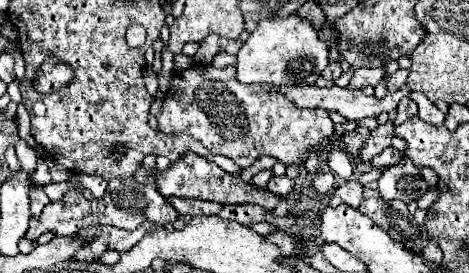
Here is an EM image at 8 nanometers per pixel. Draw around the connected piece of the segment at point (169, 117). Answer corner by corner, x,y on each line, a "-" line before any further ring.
200,63
174,77
174,85
166,93
164,107
158,113
158,125
164,133
188,133
196,137
210,153
226,155
238,167
248,167
262,155
270,155
286,167
302,167
302,157
334,133
328,111
300,109
270,85
244,85
236,79
234,65
216,69

